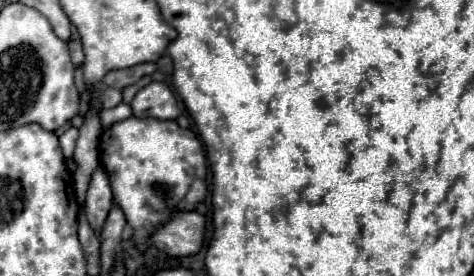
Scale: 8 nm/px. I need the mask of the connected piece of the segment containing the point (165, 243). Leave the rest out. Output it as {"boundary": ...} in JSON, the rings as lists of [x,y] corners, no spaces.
{"boundary":[[[199,212],[175,214],[157,234],[153,234],[151,242],[169,256],[193,256],[203,246],[205,222],[205,216]]]}

